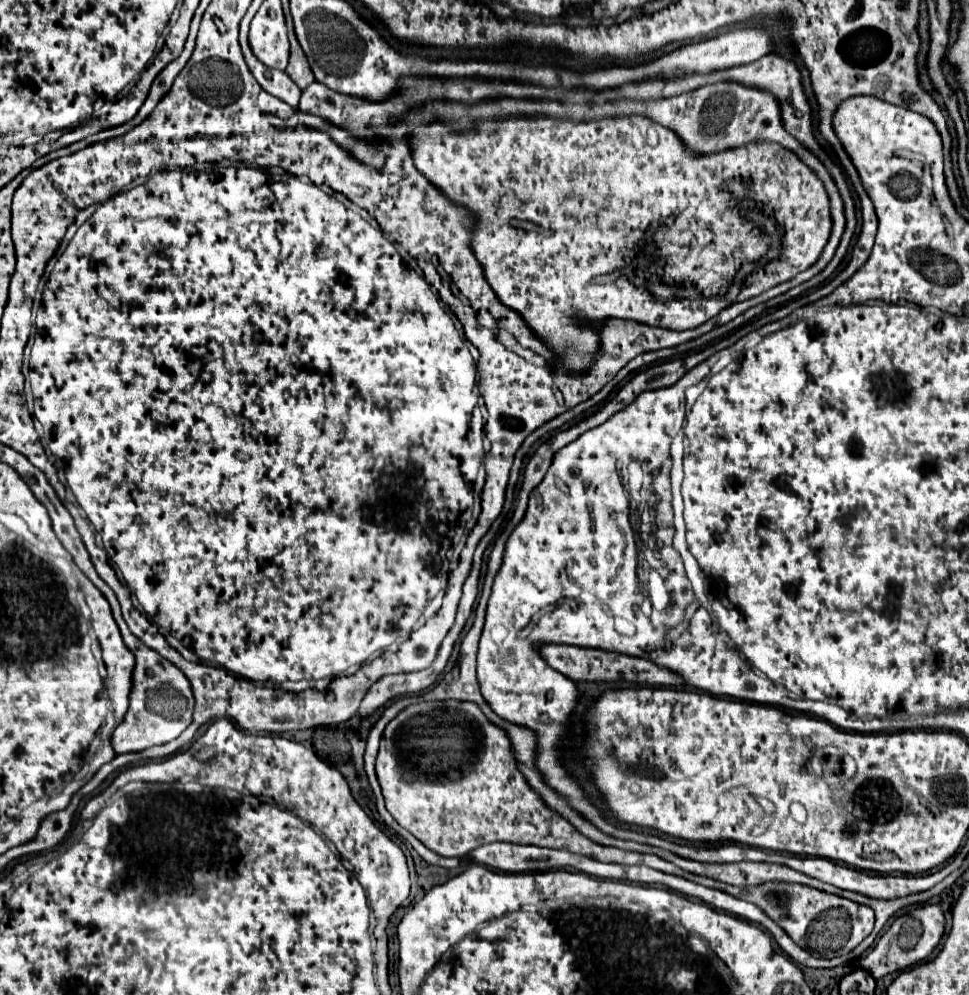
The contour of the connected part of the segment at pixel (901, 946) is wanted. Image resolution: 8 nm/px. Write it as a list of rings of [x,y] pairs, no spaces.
[[[925,905],[925,907],[917,907],[901,917],[897,917],[891,925],[891,929],[887,929],[883,933],[883,937],[877,941],[877,945],[859,961],[859,967],[869,971],[873,979],[881,979],[889,973],[895,971],[903,971],[919,961],[923,961],[925,957],[931,955],[931,951],[937,947],[937,943],[941,941],[945,931],[945,917],[941,913],[941,909],[937,905]]]

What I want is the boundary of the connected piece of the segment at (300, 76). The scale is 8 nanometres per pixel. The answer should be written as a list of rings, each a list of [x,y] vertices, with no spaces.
[[[289,27],[289,43],[291,43],[291,57],[289,57],[289,65],[285,69],[285,73],[299,85],[299,89],[305,89],[309,83],[315,81],[311,67],[307,63],[307,57],[301,49],[301,45],[297,43],[297,37],[293,33],[293,27]]]

